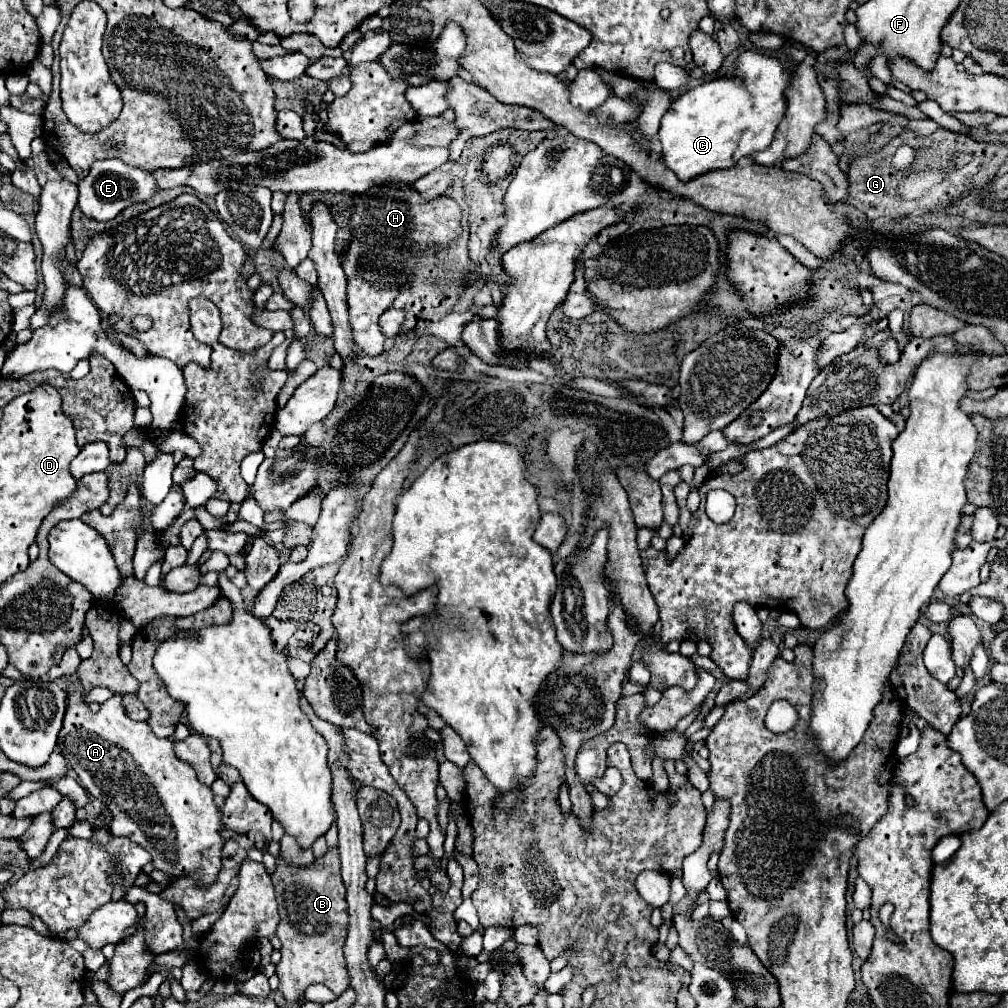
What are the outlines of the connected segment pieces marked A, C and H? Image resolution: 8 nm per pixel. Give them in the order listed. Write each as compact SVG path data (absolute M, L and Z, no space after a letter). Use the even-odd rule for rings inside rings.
M72 683L66 689L66 713L64 725L58 735L58 751L64 755L68 765L78 773L80 783L88 789L90 795L104 801L104 805L114 811L114 821L110 823L112 835L128 837L132 843L144 847L154 861L154 867L174 875L186 877L194 871L200 871L200 883L210 885L220 871L220 827L222 813L214 803L212 789L198 781L196 771L190 763L182 761L174 753L172 739L156 737L146 721L132 721L122 705L122 693L114 693L108 701L92 713L90 705L84 701L84 695Z
M746 49L736 57L732 77L718 77L702 87L680 95L662 117L658 137L662 141L662 159L680 181L712 171L728 169L738 159L764 151L778 123L786 113L786 89L792 85L792 71L776 57Z
M410 183L378 185L368 193L352 195L354 211L350 215L350 239L346 249L344 273L348 277L348 309L354 327L356 347L366 355L380 355L384 351L386 335L380 331L378 319L390 309L400 289L410 287L418 259L428 251L438 253L456 243L462 233L462 209L456 199L438 195L424 201L420 191Z

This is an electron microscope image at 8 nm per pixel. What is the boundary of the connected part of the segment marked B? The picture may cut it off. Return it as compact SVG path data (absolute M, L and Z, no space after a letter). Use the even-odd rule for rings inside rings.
M328 849L326 855L316 857L314 863L306 867L286 863L282 857L278 857L272 881L280 907L280 925L276 935L282 943L282 959L276 965L276 975L280 977L280 991L286 1003L300 1005L300 995L304 995L304 991L314 983L322 983L336 995L342 995L350 985L350 975L342 953L350 915L346 905L346 889L340 875L338 849Z

